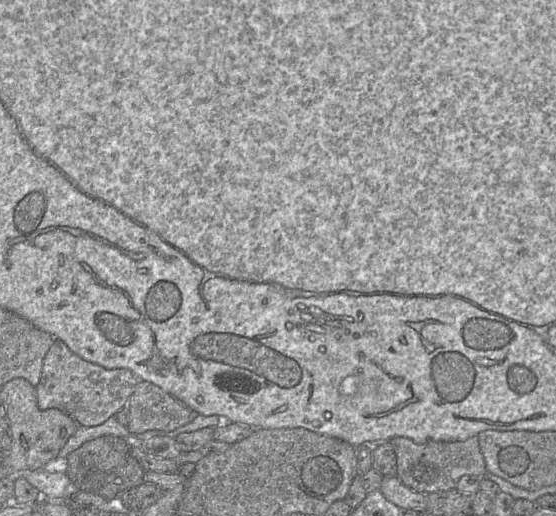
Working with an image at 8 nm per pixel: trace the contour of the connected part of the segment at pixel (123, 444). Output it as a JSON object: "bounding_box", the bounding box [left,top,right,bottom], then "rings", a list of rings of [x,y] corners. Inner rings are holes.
{"bounding_box":[66,435,145,499],"rings":[[[104,435],[87,441],[66,458],[66,474],[77,490],[114,499],[126,490],[144,483],[145,470],[131,454],[131,439]]]}

